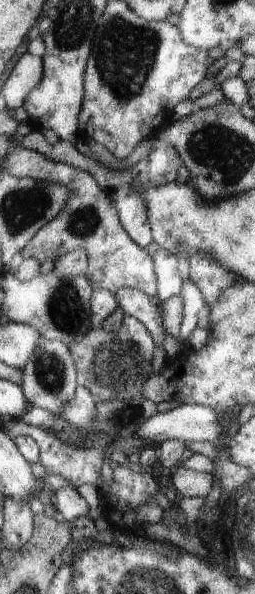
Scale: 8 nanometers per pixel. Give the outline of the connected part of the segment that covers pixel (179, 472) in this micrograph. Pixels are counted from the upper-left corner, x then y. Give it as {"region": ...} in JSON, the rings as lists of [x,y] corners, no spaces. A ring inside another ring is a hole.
{"region":[[[180,464],[164,475],[182,496],[206,496],[213,486],[213,474],[186,469]]]}

